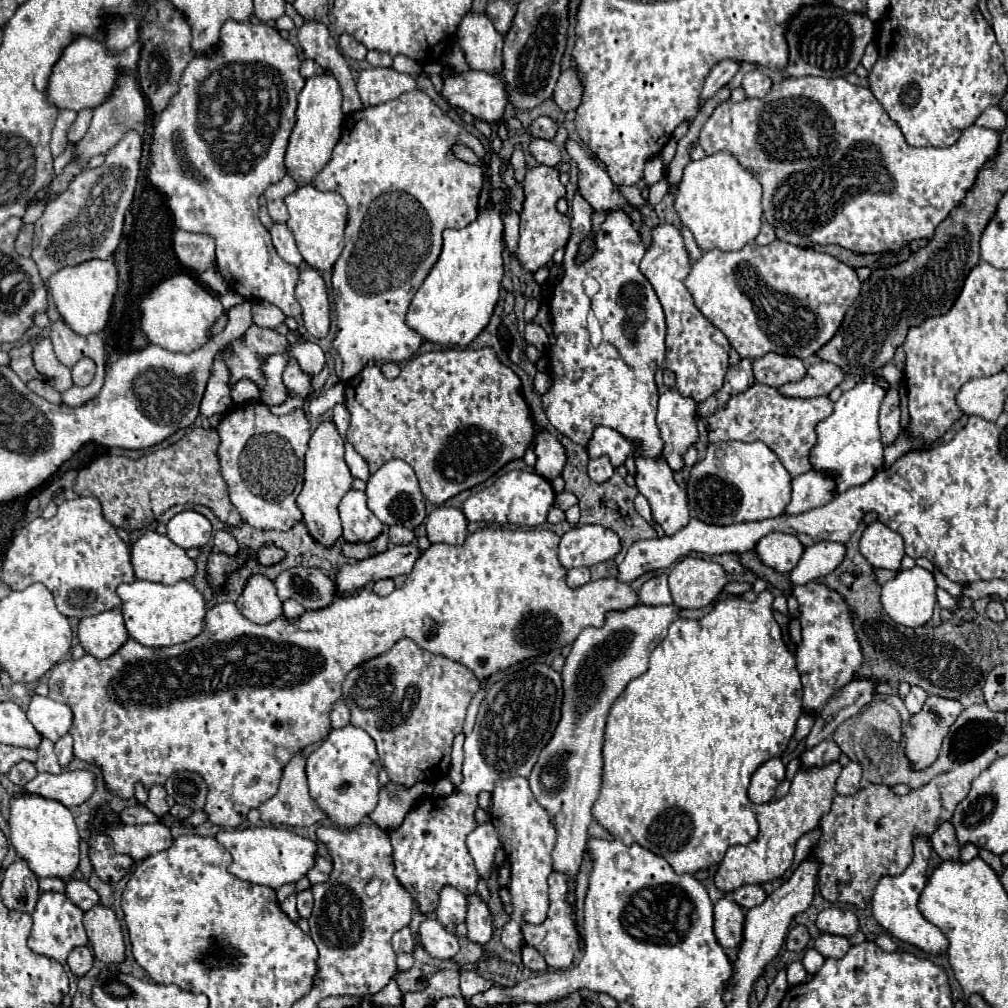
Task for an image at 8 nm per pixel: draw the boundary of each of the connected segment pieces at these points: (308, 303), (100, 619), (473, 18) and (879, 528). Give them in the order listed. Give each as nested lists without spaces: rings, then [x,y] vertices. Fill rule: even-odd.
[[[308,267],[300,271],[300,279],[296,285],[296,299],[302,305],[306,331],[316,339],[326,337],[330,329],[330,301],[324,279],[316,269]]]
[[[118,609],[84,617],[78,623],[78,641],[96,659],[108,659],[128,639],[124,619]]]
[[[468,13],[458,25],[456,41],[462,47],[470,69],[492,75],[500,73],[504,37],[492,27],[486,15]]]
[[[874,521],[862,533],[860,553],[876,569],[898,571],[900,561],[904,557],[904,541],[902,541],[900,533],[888,529],[880,521]]]

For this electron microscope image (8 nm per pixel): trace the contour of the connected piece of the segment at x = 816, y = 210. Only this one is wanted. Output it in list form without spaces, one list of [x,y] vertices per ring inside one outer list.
[[[806,75],[806,77],[798,77],[798,79],[784,77],[780,83],[774,83],[772,89],[768,91],[768,95],[762,99],[744,99],[740,103],[724,101],[724,103],[720,103],[720,107],[716,107],[716,111],[712,113],[712,117],[706,121],[706,125],[700,131],[700,145],[706,151],[706,155],[714,155],[718,151],[728,151],[738,159],[738,163],[744,169],[748,169],[760,181],[760,185],[764,189],[764,195],[762,195],[764,217],[774,227],[776,237],[780,241],[792,243],[796,247],[836,243],[836,245],[846,247],[854,253],[900,251],[900,247],[908,245],[914,239],[924,239],[924,237],[930,239],[934,235],[938,223],[948,217],[948,211],[952,211],[952,207],[956,207],[956,203],[960,203],[960,199],[964,199],[964,191],[968,191],[968,187],[972,187],[972,179],[976,179],[976,171],[984,165],[984,159],[988,159],[988,155],[992,155],[992,151],[996,151],[996,139],[1000,139],[996,135],[996,131],[984,131],[984,127],[972,125],[972,127],[964,129],[960,139],[950,147],[912,147],[906,143],[898,123],[894,123],[888,117],[888,113],[884,111],[884,107],[878,103],[878,99],[872,95],[870,89],[852,85],[844,77],[830,79],[830,77],[814,77],[814,75]]]

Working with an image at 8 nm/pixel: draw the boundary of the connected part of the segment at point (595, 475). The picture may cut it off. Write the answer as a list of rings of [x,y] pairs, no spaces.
[[[598,457],[598,459],[590,459],[588,463],[588,475],[594,483],[604,483],[614,475],[612,465],[608,463],[608,457]]]

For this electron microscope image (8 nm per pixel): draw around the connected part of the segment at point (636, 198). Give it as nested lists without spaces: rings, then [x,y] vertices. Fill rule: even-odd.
[[[630,185],[630,187],[618,187],[618,191],[622,193],[622,197],[630,203],[630,205],[634,205],[634,207],[638,207],[638,205],[646,205],[646,201],[642,199],[642,195],[640,195],[640,191],[638,191],[638,187],[636,185]]]

